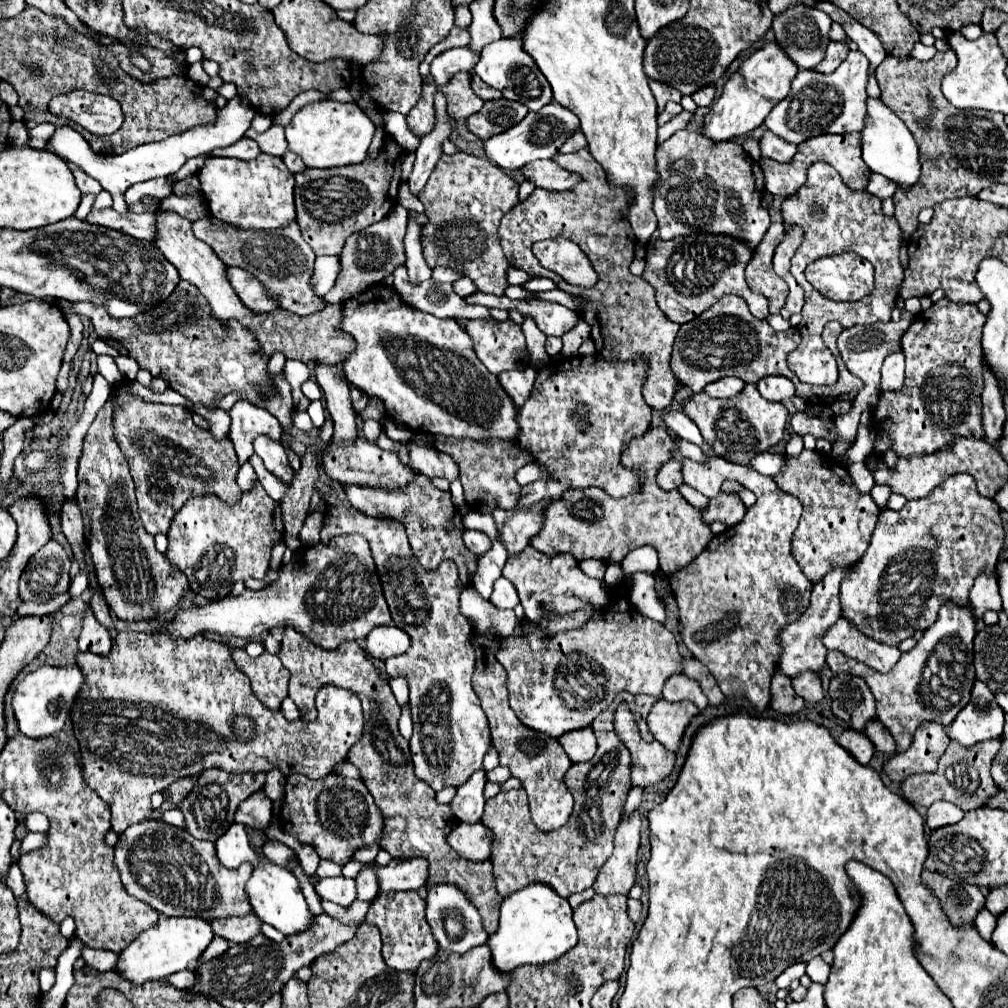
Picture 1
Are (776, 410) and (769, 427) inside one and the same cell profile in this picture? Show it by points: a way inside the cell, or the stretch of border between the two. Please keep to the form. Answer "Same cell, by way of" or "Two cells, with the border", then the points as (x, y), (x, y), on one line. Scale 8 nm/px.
Same cell, by way of (767, 420)

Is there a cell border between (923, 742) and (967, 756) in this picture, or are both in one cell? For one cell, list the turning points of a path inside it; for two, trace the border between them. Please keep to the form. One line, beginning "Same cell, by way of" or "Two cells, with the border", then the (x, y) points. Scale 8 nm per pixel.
Two cells, with the border (901, 784), (904, 779), (912, 775), (936, 771), (940, 757), (946, 752), (951, 740)

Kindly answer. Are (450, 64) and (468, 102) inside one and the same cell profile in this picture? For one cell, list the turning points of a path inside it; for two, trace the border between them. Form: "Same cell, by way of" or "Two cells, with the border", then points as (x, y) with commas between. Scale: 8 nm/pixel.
Two cells, with the border (440, 89), (454, 75), (457, 75), (461, 72), (472, 73)

